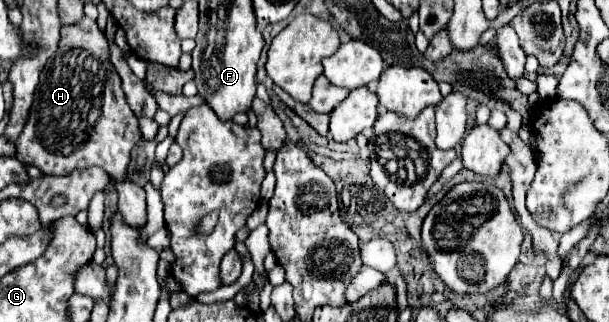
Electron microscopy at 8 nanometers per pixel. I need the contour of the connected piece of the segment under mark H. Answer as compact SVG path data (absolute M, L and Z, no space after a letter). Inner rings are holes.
M84 16L76 26L64 26L60 50L54 58L48 58L40 74L26 126L16 142L16 158L22 164L40 168L44 174L56 176L66 176L76 168L100 166L114 180L120 196L118 212L128 224L144 226L146 194L140 184L128 178L130 150L140 138L138 118L120 88L120 76L114 72L108 42L98 24Z

